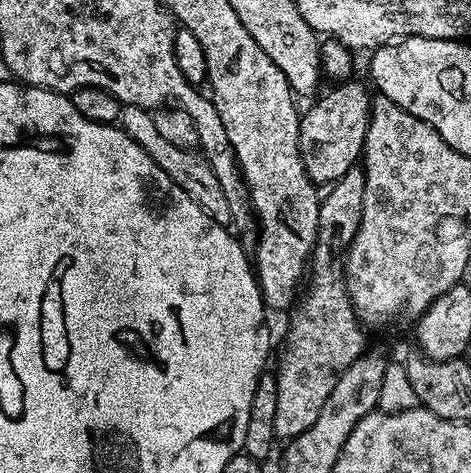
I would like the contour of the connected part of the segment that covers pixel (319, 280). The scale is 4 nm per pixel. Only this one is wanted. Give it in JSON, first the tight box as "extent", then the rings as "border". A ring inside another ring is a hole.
{"extent":[274,166,366,441],"border":[[[363,166],[351,167],[325,191],[328,192],[323,192],[318,209],[318,233],[306,272],[306,286],[291,308],[292,320],[284,335],[280,364],[274,367],[278,385],[274,433],[280,441],[298,438],[306,433],[306,429],[310,429],[310,425],[314,425],[314,421],[318,421],[318,413],[322,413],[326,397],[334,393],[338,377],[342,377],[344,370],[354,365],[354,361],[358,361],[366,351],[365,328],[356,317],[348,287],[344,284],[343,260],[362,221]]]}

